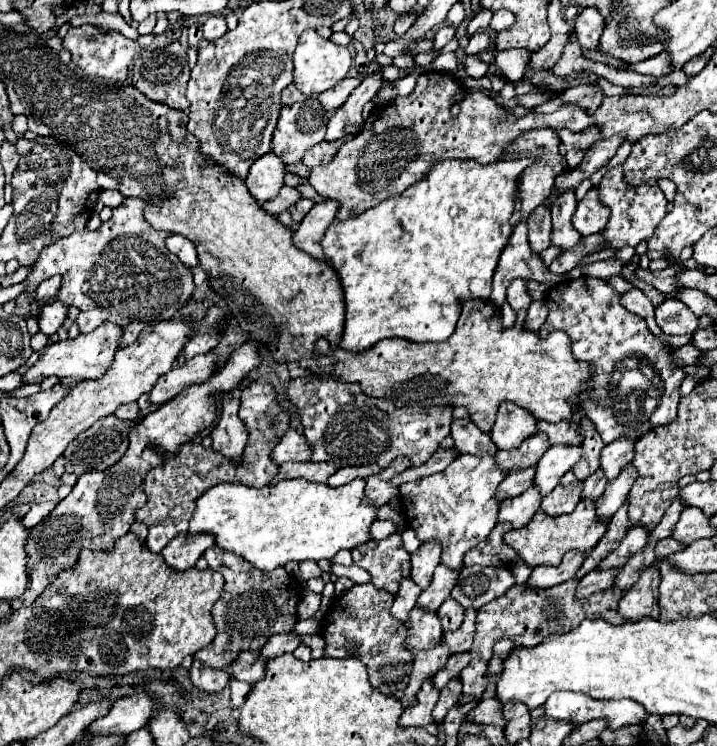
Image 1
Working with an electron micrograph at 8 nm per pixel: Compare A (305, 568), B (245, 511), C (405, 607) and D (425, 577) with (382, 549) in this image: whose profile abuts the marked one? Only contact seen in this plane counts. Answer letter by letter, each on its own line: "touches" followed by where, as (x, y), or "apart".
A: apart
B: touches (360, 544)
C: touches (400, 584)
D: touches (409, 565)

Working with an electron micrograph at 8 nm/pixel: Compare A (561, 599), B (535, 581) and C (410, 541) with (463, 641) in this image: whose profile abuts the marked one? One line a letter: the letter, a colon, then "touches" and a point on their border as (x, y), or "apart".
A: touches (473, 631)
B: apart
C: apart

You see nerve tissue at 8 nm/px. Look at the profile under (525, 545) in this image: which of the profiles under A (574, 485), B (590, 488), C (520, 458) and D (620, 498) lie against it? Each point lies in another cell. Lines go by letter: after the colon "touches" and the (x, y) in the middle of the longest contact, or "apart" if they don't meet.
A: touches (561, 513)
B: touches (589, 499)
C: apart
D: touches (596, 515)

